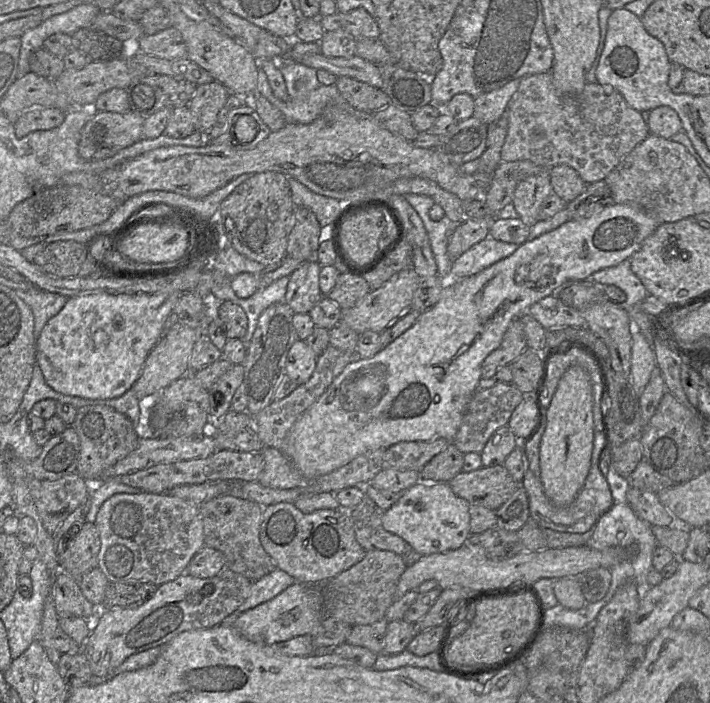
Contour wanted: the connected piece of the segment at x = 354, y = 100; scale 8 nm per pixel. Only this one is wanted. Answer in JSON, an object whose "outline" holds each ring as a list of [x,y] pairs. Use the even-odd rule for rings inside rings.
{"outline":[[[338,77],[334,84],[341,96],[358,111],[374,113],[390,103],[389,97],[382,89],[351,77]]]}

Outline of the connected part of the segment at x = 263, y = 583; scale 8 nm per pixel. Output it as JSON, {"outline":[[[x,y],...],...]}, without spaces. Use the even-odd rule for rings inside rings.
{"outline":[[[276,568],[259,580],[253,581],[249,596],[235,613],[243,613],[273,599],[294,583],[293,577]]]}

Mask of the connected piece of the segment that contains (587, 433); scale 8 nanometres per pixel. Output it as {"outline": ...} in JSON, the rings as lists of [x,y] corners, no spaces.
{"outline":[[[580,366],[569,367],[560,378],[547,408],[546,427],[539,447],[540,480],[548,499],[558,507],[571,504],[581,490],[591,467],[593,450],[593,395],[588,373]]]}

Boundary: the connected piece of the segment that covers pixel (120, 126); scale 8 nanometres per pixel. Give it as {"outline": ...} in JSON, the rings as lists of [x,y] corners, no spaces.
{"outline":[[[132,110],[125,113],[95,111],[82,129],[78,152],[84,160],[112,157],[143,139],[144,120]]]}

